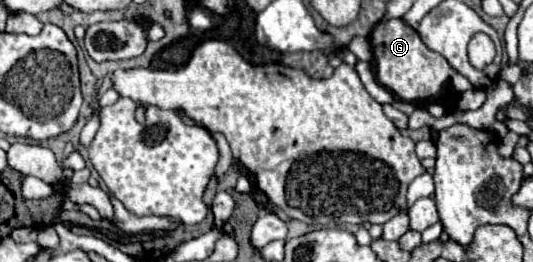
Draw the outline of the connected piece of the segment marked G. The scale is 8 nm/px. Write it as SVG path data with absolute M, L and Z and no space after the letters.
M402 19L376 23L370 31L370 45L376 59L380 85L384 85L392 95L396 95L402 101L410 101L410 103L424 101L436 95L444 83L450 83L460 93L472 89L470 81L464 75L460 75L456 69L452 69L442 55L430 51L422 43L420 35L410 25L404 25Z

